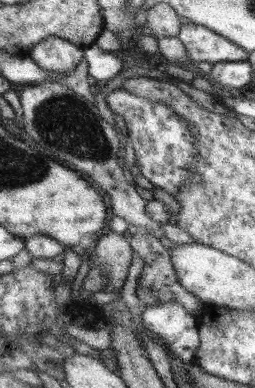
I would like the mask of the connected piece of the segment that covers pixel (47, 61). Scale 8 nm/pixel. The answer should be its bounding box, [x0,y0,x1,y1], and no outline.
[29,37,84,74]

